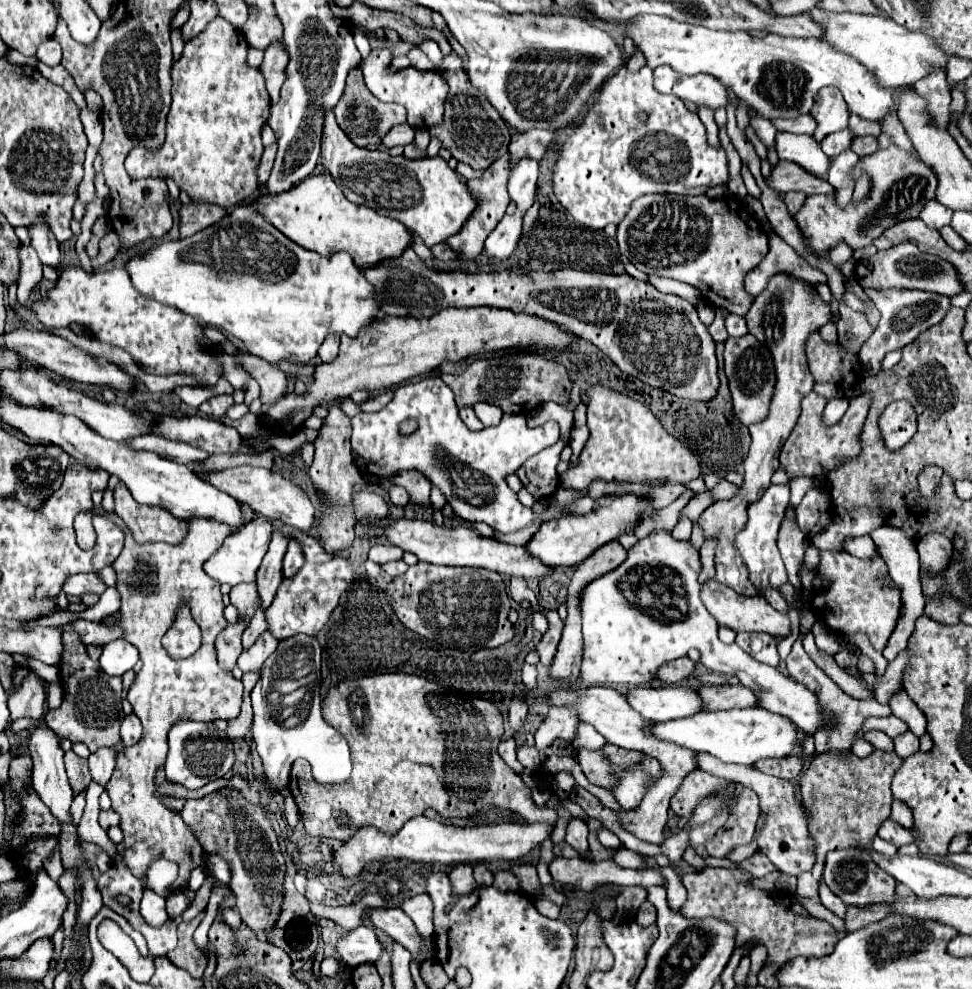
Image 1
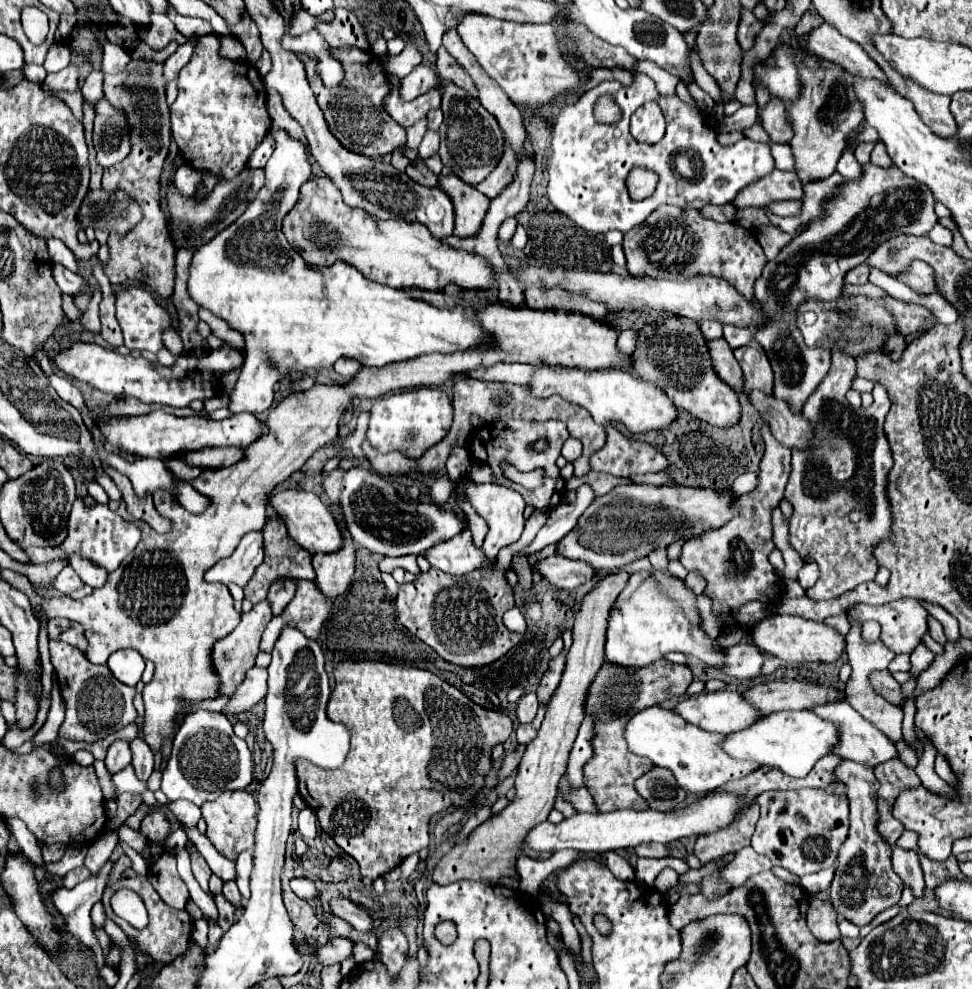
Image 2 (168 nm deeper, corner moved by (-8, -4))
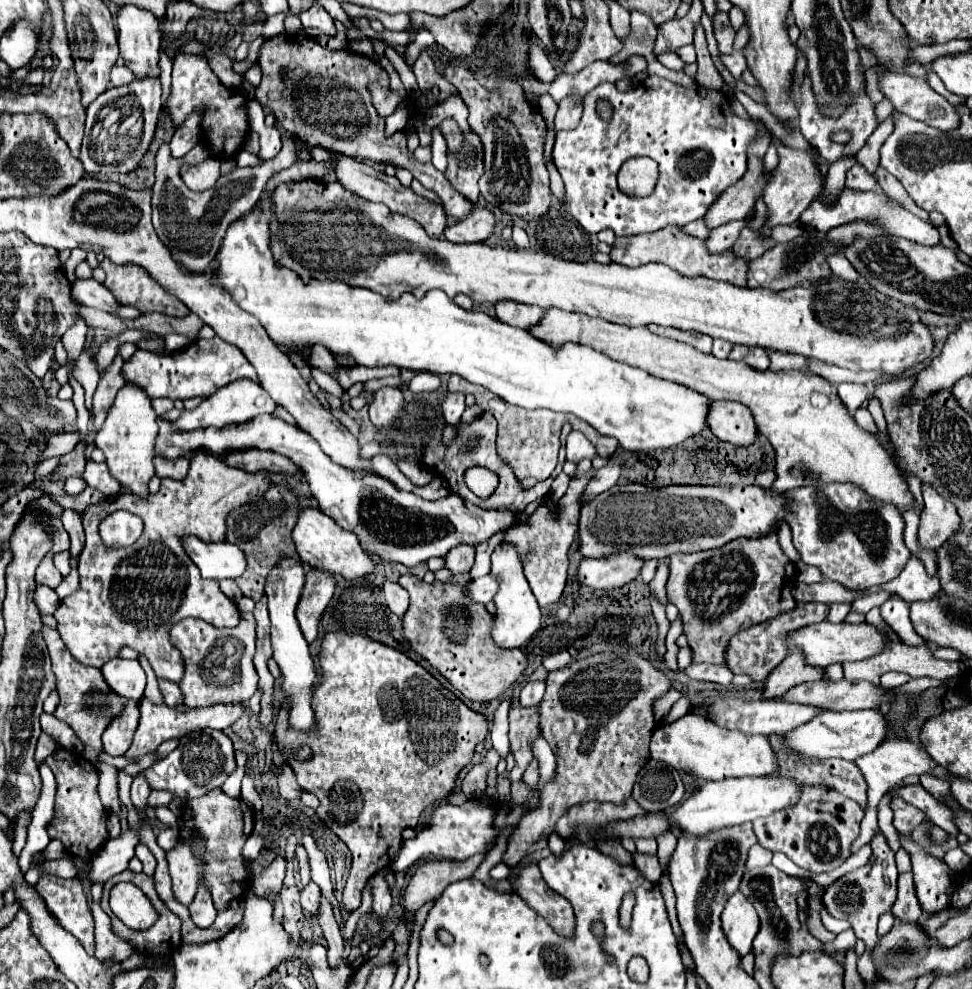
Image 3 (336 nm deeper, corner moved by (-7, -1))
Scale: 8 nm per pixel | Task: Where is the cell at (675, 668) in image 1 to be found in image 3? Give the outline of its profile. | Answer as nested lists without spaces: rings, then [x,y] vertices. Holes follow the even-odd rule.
[[[604,652],[576,660],[564,670],[550,672],[546,682],[546,694],[536,708],[540,714],[540,734],[546,742],[550,742],[556,754],[556,774],[542,788],[542,806],[526,814],[514,834],[508,838],[508,848],[502,856],[502,862],[510,868],[514,868],[524,856],[548,846],[548,836],[554,832],[556,820],[566,814],[570,806],[590,800],[620,804],[630,796],[642,764],[650,760],[648,744],[654,730],[652,700],[670,690],[668,674],[664,670],[656,670],[650,660],[640,658],[634,652]]]

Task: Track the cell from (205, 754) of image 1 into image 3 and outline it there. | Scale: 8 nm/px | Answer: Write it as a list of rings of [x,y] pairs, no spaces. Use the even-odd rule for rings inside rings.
[[[206,728],[188,734],[186,738],[180,738],[180,744],[174,752],[170,752],[164,760],[146,768],[142,774],[148,786],[156,790],[170,790],[182,800],[190,800],[190,798],[204,796],[214,788],[220,788],[222,782],[228,778],[228,774],[234,770],[236,770],[236,762],[234,762],[232,740],[220,730]]]

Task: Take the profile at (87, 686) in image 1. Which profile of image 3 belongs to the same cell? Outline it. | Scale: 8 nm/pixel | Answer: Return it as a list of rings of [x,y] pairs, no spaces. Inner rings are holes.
[[[44,626],[42,638],[46,642],[46,648],[48,648],[48,654],[50,654],[50,660],[52,660],[52,670],[58,678],[60,704],[54,710],[54,716],[64,720],[76,732],[76,736],[84,744],[84,752],[82,752],[84,758],[92,762],[102,752],[102,740],[100,740],[102,730],[106,730],[106,726],[110,724],[110,718],[114,718],[114,714],[118,714],[118,710],[122,710],[122,702],[126,702],[126,700],[118,698],[116,694],[110,694],[110,690],[106,690],[106,686],[102,684],[104,678],[102,678],[98,668],[84,666],[76,658],[72,658],[72,654],[66,650],[58,630]]]

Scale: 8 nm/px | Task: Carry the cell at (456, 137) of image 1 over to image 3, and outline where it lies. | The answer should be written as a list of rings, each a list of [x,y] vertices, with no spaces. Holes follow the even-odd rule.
[[[454,120],[440,124],[444,138],[448,142],[448,170],[446,180],[456,192],[460,192],[468,202],[478,202],[478,178],[482,176],[482,144],[478,134],[462,134]]]

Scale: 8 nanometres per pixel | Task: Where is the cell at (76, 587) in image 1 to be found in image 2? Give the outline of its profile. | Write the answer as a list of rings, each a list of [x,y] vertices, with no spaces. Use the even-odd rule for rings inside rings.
[[[67,565],[67,567],[57,575],[57,579],[53,581],[53,587],[55,587],[57,591],[69,595],[69,593],[85,587],[85,583],[83,583],[83,579],[75,573],[75,569],[73,569],[71,565]]]

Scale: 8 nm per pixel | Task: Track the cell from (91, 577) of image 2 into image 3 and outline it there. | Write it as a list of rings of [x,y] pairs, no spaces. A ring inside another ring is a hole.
[[[62,510],[60,520],[62,520],[66,532],[70,534],[70,542],[72,542],[70,554],[72,554],[72,556],[78,556],[78,554],[82,552],[82,548],[84,548],[84,528],[82,528],[82,518],[80,518],[80,514],[76,514],[74,510]]]

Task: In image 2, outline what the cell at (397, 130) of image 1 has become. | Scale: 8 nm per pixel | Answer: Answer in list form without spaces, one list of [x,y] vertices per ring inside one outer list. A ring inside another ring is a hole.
[[[407,147],[395,149],[395,151],[393,151],[393,155],[391,155],[391,157],[393,157],[393,159],[391,159],[391,163],[393,163],[393,167],[395,167],[395,169],[399,169],[399,171],[405,171],[405,167],[411,163],[411,161],[409,161],[409,157],[405,155],[405,149],[407,149]]]

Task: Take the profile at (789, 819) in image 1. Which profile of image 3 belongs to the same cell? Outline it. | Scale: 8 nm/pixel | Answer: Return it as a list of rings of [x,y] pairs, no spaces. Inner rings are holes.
[[[810,786],[810,790],[802,794],[798,806],[754,820],[754,832],[764,848],[772,852],[784,852],[800,868],[822,874],[836,870],[852,856],[850,846],[860,834],[862,818],[864,808],[858,806],[858,802],[838,794],[832,788]]]

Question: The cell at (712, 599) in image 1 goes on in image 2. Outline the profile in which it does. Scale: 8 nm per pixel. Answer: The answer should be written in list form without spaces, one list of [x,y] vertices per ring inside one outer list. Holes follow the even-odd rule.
[[[767,615],[765,619],[757,621],[751,627],[751,639],[757,643],[763,651],[777,655],[785,663],[801,663],[801,661],[835,661],[845,649],[845,637],[841,637],[835,629],[817,623],[807,621],[803,617],[795,615]]]

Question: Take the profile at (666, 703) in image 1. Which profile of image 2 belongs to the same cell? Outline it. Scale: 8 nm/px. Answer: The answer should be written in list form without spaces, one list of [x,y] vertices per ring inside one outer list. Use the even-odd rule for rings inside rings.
[[[729,689],[685,697],[675,705],[673,711],[685,721],[721,735],[735,729],[745,729],[761,715],[755,711],[755,707],[743,701],[737,691]]]

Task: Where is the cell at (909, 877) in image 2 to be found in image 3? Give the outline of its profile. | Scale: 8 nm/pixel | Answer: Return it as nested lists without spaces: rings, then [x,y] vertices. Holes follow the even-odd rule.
[[[900,874],[898,878],[898,898],[892,906],[892,914],[900,922],[918,922],[922,916],[922,908],[918,906],[918,898],[914,894],[914,882],[912,874]]]

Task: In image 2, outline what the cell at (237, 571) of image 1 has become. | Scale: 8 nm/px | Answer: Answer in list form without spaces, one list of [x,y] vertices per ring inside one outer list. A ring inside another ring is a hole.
[[[249,531],[231,557],[221,559],[205,573],[205,581],[217,581],[223,585],[235,583],[239,587],[245,587],[255,569],[263,563],[263,557],[263,531]]]

